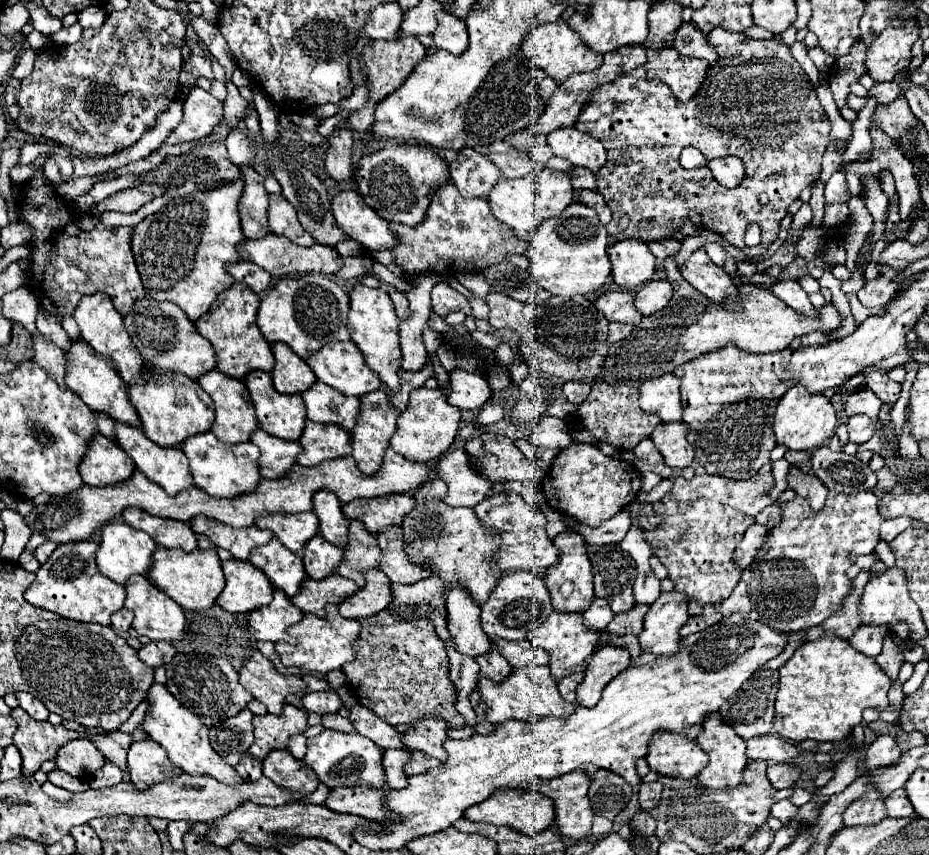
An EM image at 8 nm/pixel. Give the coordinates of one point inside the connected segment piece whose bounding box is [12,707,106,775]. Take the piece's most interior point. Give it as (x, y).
(37, 741)

